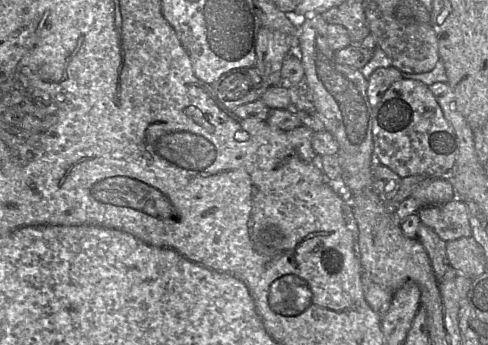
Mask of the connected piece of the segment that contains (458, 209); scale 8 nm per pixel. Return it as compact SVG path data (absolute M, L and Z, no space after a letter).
M456 198L443 204L421 206L417 215L422 224L431 228L445 242L472 235L467 206Z

